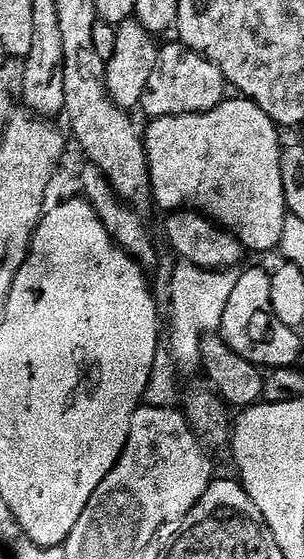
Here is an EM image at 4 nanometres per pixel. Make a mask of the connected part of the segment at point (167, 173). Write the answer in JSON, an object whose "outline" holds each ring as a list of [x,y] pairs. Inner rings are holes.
{"outline":[[[246,96],[228,97],[217,108],[213,108],[204,114],[182,114],[181,116],[165,116],[148,121],[145,126],[145,149],[147,152],[147,163],[151,173],[151,193],[156,207],[160,206],[163,212],[174,212],[177,210],[193,210],[196,214],[202,214],[210,218],[216,226],[222,228],[226,233],[234,236],[243,245],[244,251],[255,254],[267,254],[278,251],[281,244],[281,232],[285,232],[285,220],[288,218],[287,205],[285,204],[285,184],[281,184],[281,141],[279,142],[280,131],[275,122],[257,108],[255,102],[250,102]]]}

